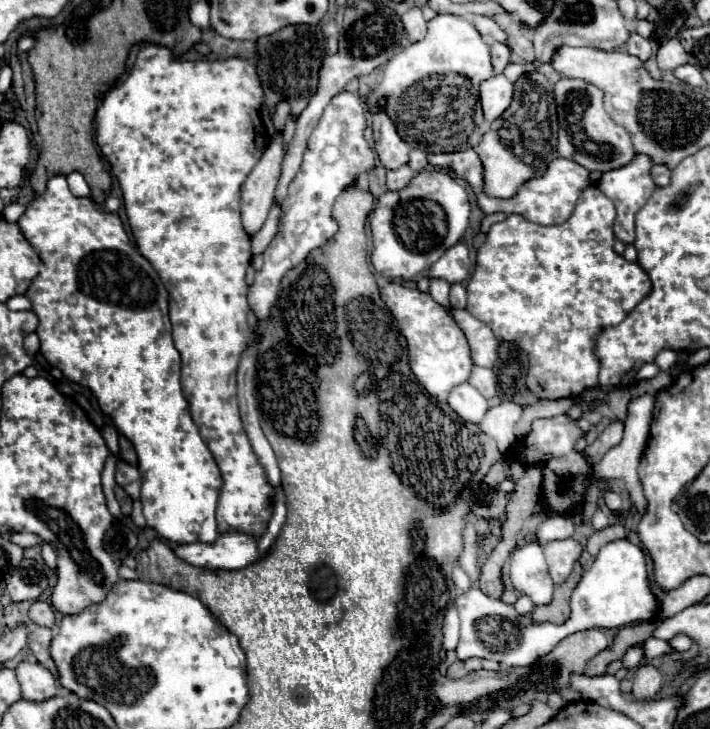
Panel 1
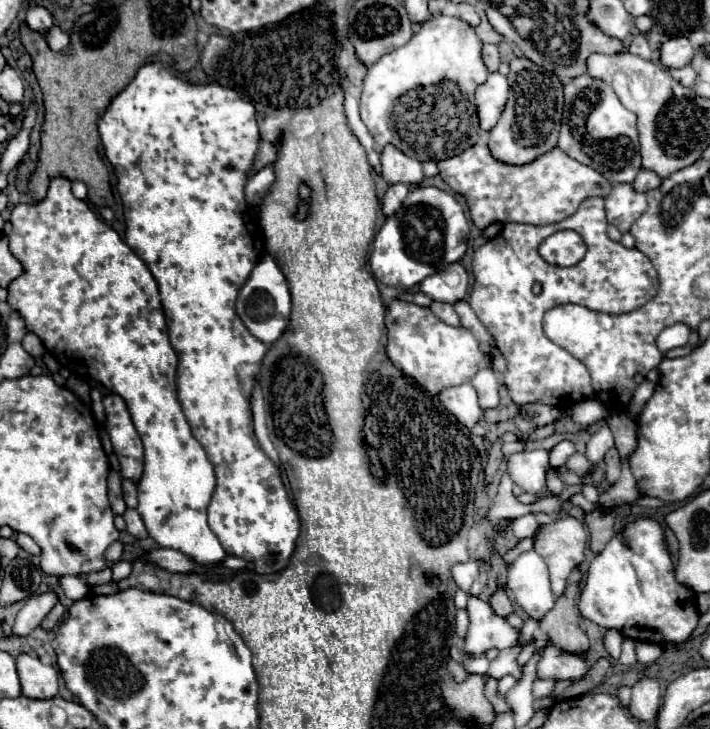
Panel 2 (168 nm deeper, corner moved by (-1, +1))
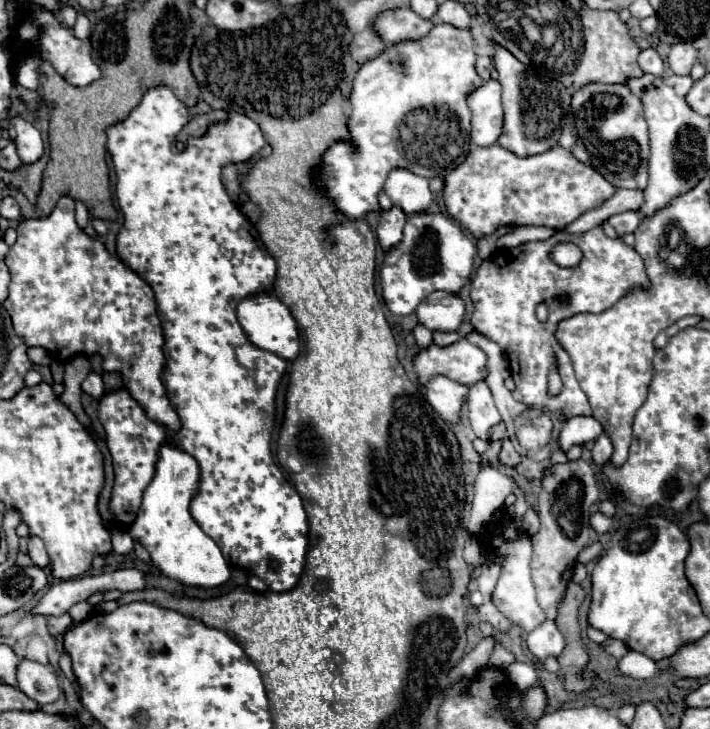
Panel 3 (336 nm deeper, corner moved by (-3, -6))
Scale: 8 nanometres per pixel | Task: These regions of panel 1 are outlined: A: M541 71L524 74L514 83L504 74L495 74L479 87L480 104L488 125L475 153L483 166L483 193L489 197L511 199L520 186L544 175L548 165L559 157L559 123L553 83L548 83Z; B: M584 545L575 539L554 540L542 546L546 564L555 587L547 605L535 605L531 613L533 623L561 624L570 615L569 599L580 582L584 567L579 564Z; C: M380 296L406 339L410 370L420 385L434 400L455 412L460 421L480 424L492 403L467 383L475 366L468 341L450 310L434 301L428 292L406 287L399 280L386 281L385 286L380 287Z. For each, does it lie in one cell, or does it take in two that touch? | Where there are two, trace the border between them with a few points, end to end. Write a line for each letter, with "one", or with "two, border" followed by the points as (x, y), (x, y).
A: two, border (513, 83), (511, 102), (495, 119), (487, 123)
B: two, border (577, 562), (570, 573), (561, 582), (555, 584)
C: two, border (466, 382), (457, 384), (448, 393), (445, 403)

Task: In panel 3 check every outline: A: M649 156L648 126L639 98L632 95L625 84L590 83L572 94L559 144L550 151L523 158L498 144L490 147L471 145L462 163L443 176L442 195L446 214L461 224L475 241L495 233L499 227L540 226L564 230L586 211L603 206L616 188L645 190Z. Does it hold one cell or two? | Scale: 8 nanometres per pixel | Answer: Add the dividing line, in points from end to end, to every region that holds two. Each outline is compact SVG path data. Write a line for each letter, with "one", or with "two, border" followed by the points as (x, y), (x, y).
A: two, border (558, 145), (566, 148), (585, 165), (592, 166), (615, 188)

